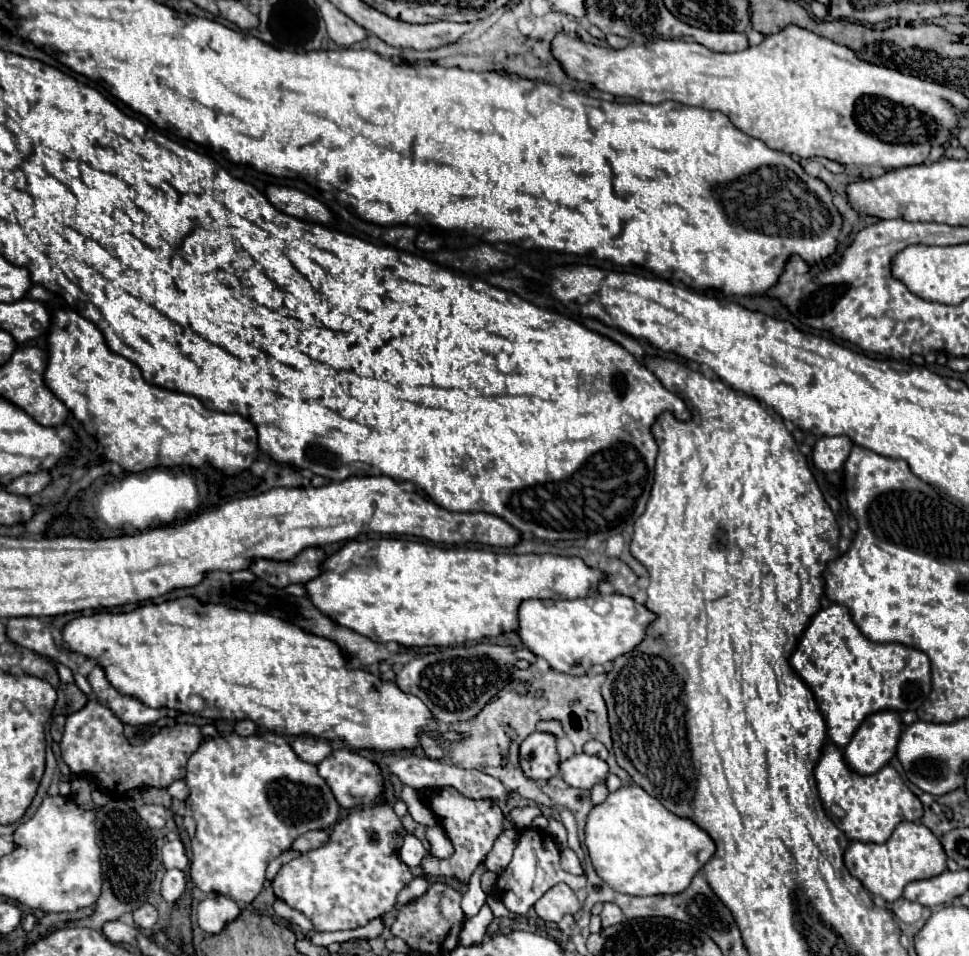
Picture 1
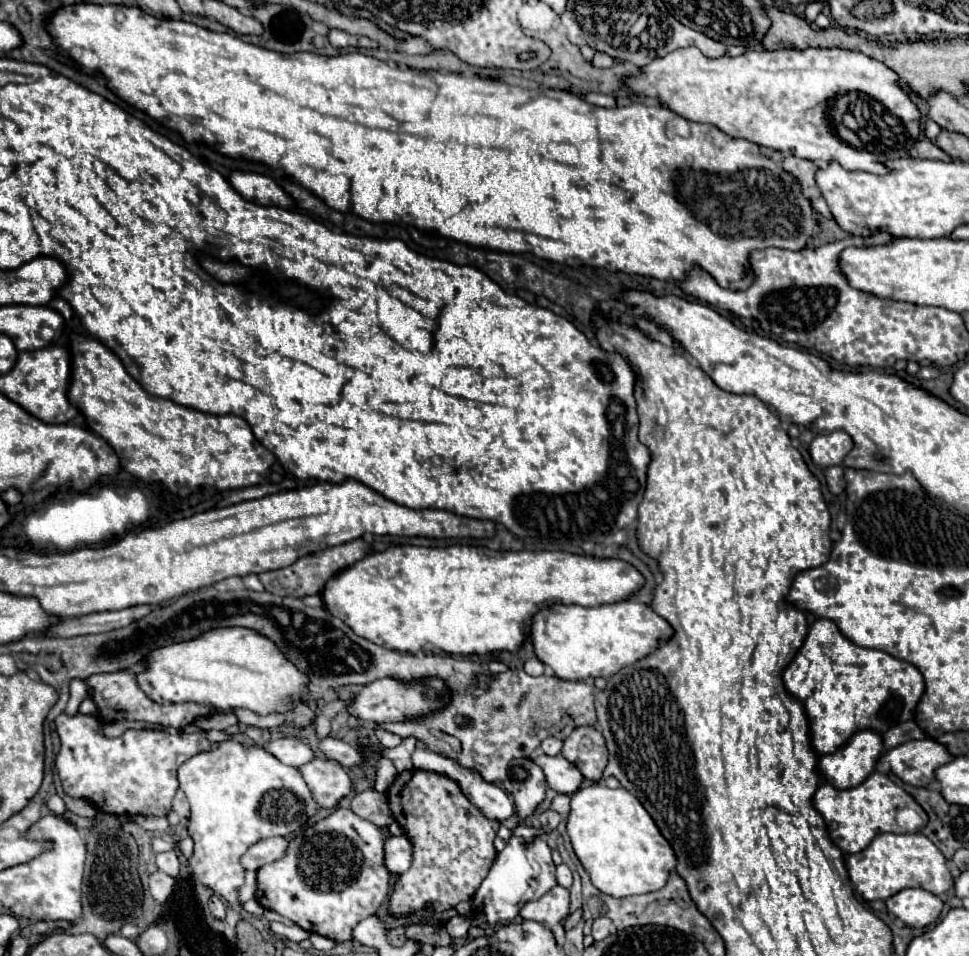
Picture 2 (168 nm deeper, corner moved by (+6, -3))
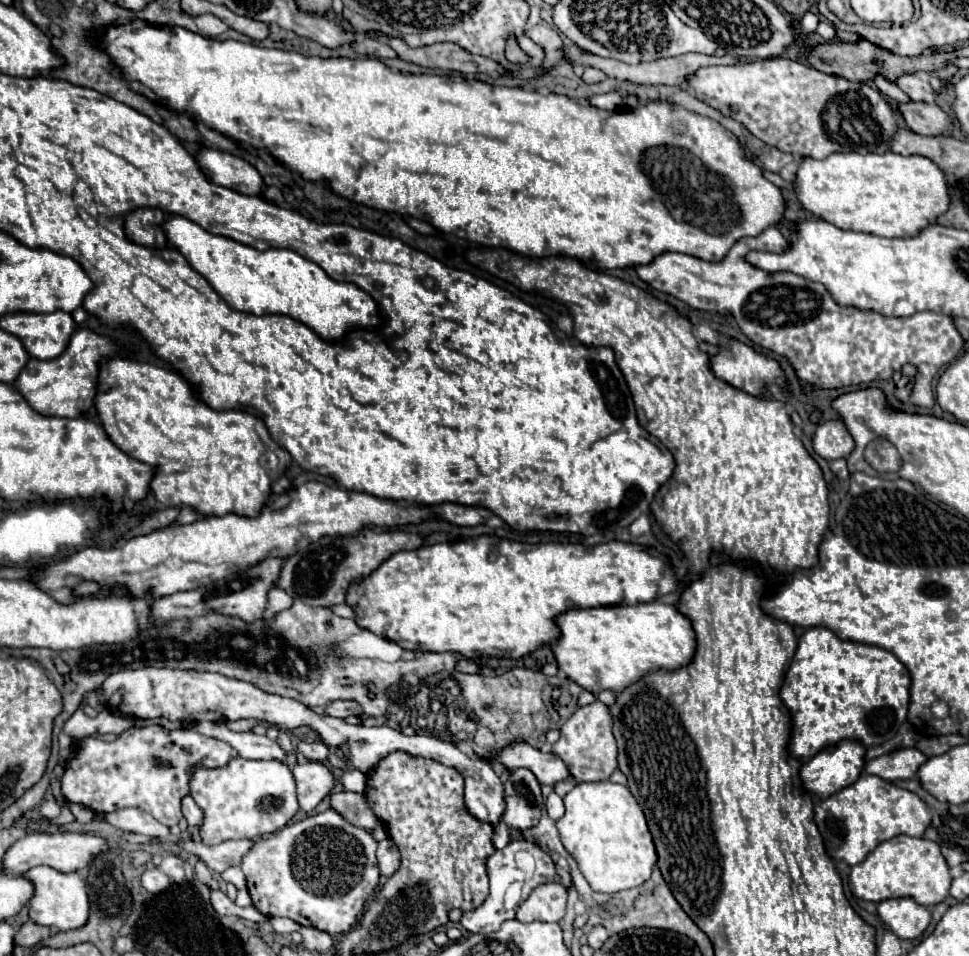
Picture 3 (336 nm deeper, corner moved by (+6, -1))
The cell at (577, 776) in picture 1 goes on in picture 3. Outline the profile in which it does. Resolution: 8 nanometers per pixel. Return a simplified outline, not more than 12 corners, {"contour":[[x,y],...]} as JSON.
{"contour":[[528,742],[492,754],[508,770],[528,768],[540,784],[570,778],[566,764]]}

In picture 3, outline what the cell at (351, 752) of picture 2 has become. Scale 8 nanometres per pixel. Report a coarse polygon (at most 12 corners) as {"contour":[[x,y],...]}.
{"contour":[[298,742],[298,750],[306,760],[322,762],[328,748],[322,742]]}

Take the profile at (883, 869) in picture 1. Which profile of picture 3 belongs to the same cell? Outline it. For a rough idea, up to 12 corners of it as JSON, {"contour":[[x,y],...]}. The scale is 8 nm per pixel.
{"contour":[[896,836],[850,872],[868,902],[940,904],[950,870],[932,840]]}

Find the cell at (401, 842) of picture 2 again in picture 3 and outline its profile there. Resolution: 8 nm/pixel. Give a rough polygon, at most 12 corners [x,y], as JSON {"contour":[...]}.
{"contour":[[390,838],[378,842],[380,874],[400,868],[400,852]]}

